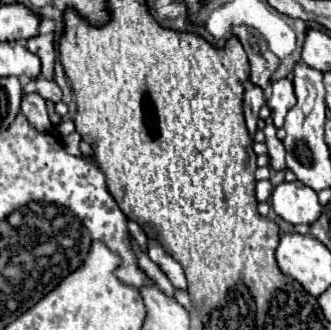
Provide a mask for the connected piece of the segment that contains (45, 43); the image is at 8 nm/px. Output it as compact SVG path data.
M54 33L48 35L36 35L26 41L26 47L36 53L42 59L42 73L40 77L52 79L54 75L54 61L56 61L56 49L54 49Z

